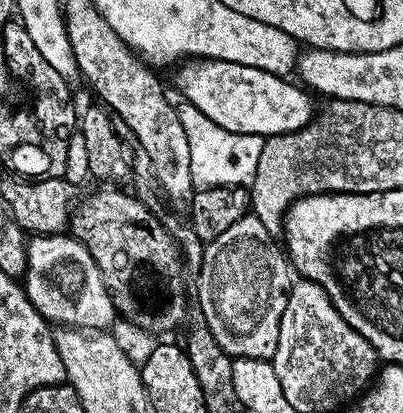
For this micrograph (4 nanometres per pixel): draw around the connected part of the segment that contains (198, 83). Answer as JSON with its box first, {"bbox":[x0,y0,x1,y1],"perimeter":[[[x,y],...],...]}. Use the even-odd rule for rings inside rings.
{"bbox":[178,59,315,137],"perimeter":[[[190,59],[182,67],[178,73],[178,89],[183,93],[182,97],[226,131],[275,137],[304,129],[315,116],[311,94],[293,80],[290,82],[290,79],[256,67],[244,67],[244,63],[227,61]]]}

